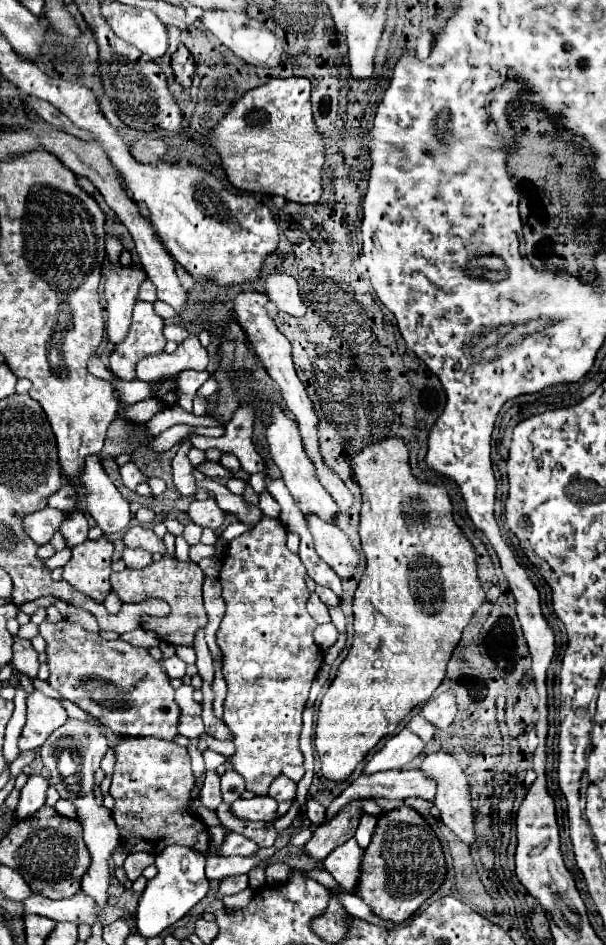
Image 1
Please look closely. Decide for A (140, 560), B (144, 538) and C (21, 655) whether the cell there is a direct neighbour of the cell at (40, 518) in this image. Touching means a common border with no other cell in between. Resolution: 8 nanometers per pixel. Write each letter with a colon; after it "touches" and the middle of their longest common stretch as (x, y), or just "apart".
A: apart
B: apart
C: apart

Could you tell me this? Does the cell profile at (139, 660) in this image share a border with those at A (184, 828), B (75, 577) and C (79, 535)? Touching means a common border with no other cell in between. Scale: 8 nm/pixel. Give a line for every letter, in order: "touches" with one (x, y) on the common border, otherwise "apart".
A: touches (150, 737)
B: apart
C: apart

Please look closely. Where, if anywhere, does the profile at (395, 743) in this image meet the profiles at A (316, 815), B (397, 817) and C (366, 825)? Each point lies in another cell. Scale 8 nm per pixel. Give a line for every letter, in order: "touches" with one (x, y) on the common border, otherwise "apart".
A: apart
B: apart
C: apart

